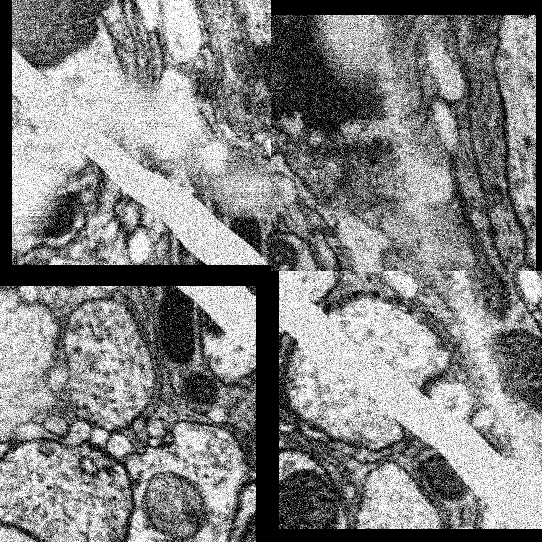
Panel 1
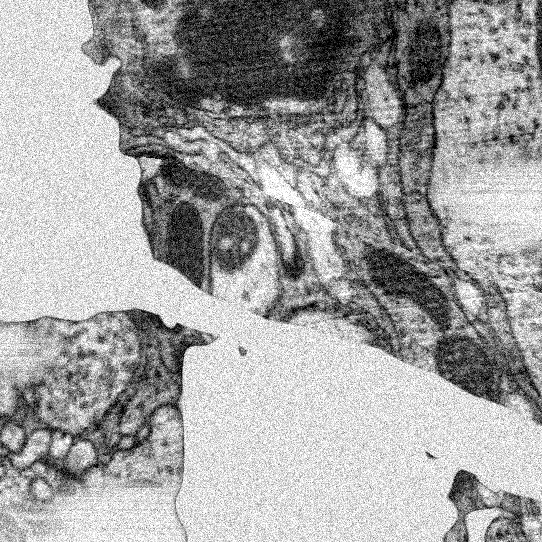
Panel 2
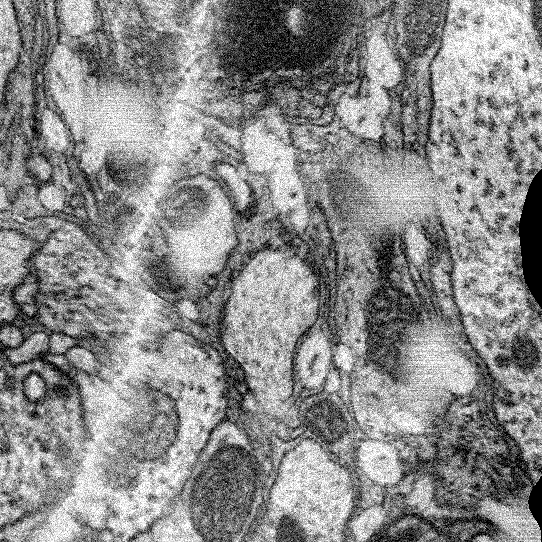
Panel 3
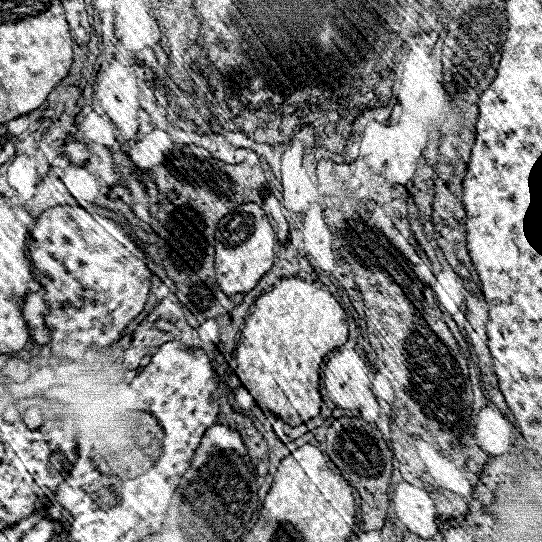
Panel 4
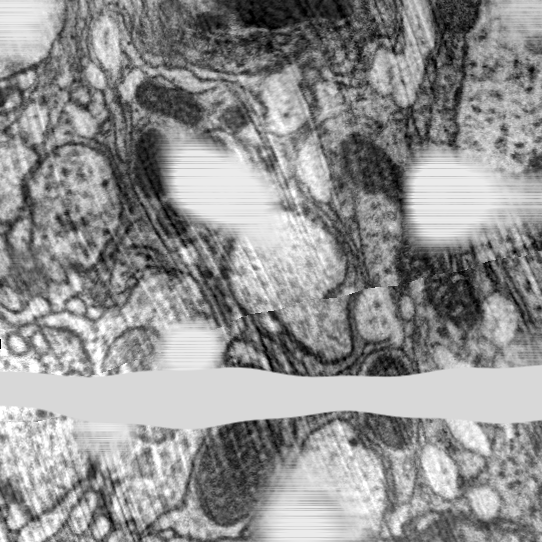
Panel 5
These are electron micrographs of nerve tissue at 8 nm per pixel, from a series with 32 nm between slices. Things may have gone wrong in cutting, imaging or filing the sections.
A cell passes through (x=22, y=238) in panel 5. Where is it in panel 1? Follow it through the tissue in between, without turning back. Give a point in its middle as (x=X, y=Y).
(x=56, y=378)

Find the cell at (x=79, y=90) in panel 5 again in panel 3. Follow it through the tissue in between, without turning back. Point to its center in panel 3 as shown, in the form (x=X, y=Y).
(x=38, y=166)

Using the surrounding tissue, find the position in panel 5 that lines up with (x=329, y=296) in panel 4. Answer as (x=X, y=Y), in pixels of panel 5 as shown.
(x=325, y=231)

